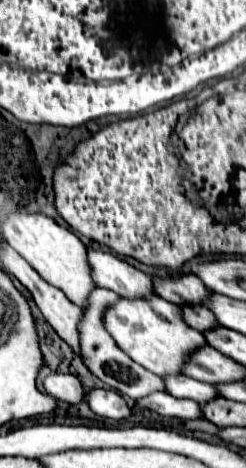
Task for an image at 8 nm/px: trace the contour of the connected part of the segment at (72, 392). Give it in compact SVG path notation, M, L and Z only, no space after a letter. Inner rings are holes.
M58 372L48 374L44 378L44 390L46 390L46 394L50 394L62 402L68 402L68 404L76 404L84 398L82 384L72 374L58 374Z

